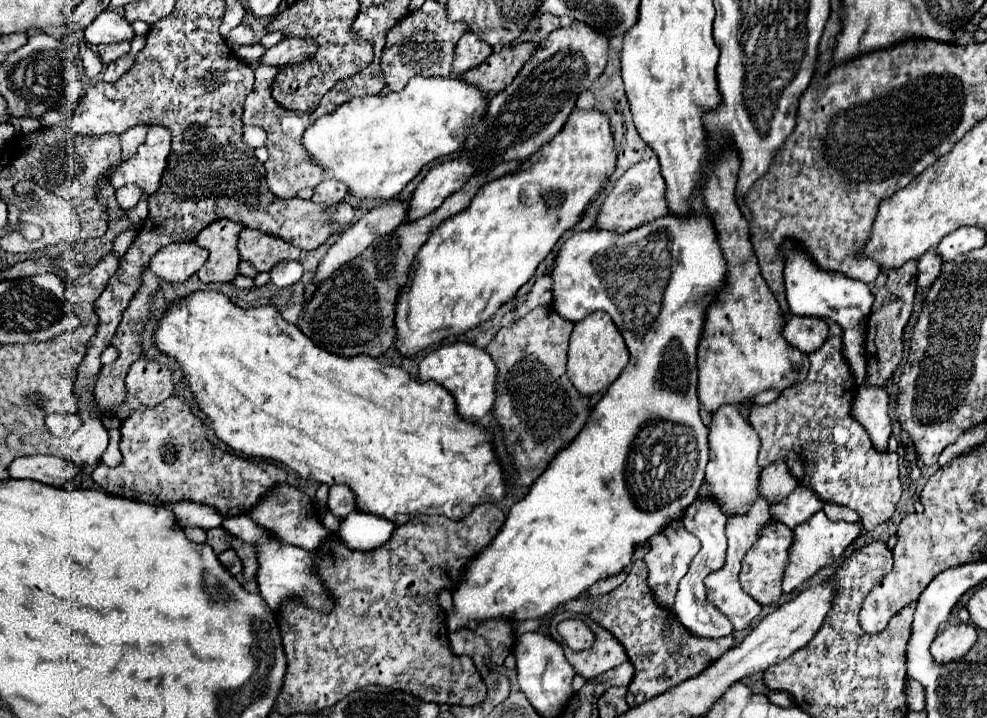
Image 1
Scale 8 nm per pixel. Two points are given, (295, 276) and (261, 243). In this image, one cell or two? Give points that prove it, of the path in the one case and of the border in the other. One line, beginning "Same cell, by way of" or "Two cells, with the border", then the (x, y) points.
Two cells, with the border (269, 272), (275, 267), (275, 264), (280, 264), (284, 261), (300, 261)

